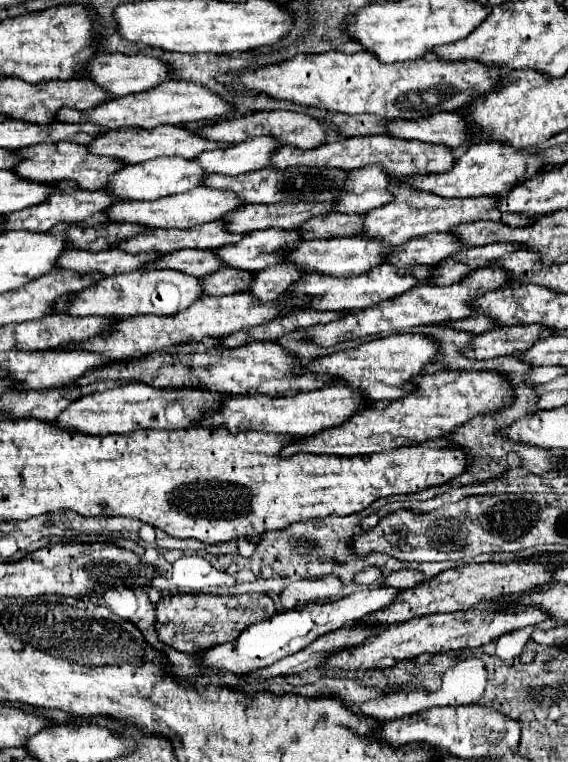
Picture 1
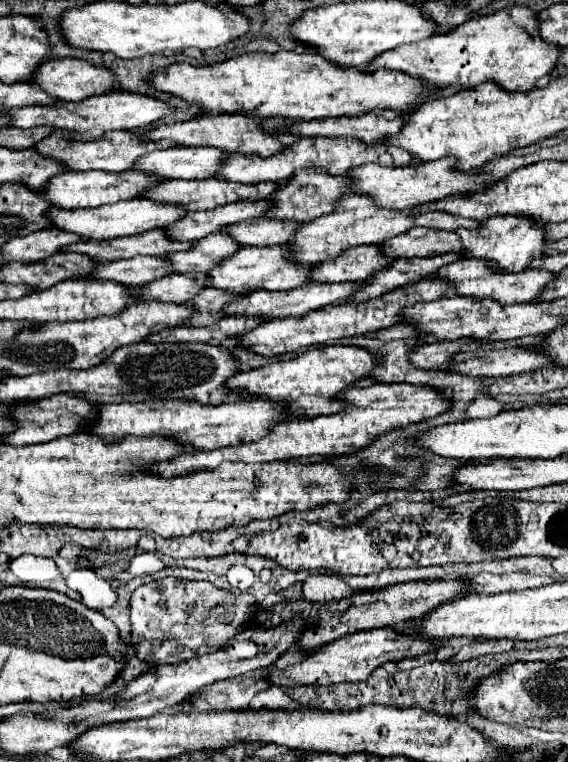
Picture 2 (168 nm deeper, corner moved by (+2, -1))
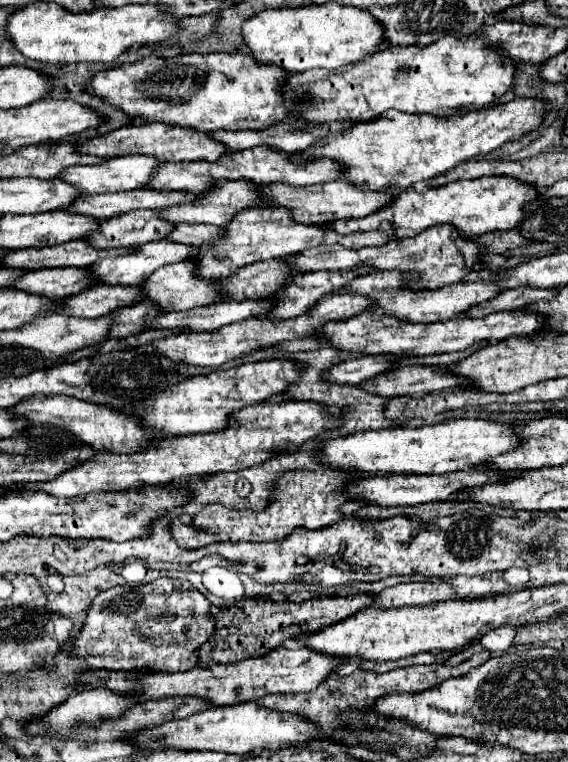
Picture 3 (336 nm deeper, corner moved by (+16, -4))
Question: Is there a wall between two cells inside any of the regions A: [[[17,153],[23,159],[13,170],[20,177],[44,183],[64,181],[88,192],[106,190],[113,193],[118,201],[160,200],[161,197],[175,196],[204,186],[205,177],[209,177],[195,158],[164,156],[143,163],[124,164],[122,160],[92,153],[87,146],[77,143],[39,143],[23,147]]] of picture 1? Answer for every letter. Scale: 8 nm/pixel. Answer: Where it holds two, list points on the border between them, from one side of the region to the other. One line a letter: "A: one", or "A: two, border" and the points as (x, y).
A: two, border (125, 165), (108, 179), (105, 186), (106, 189)

